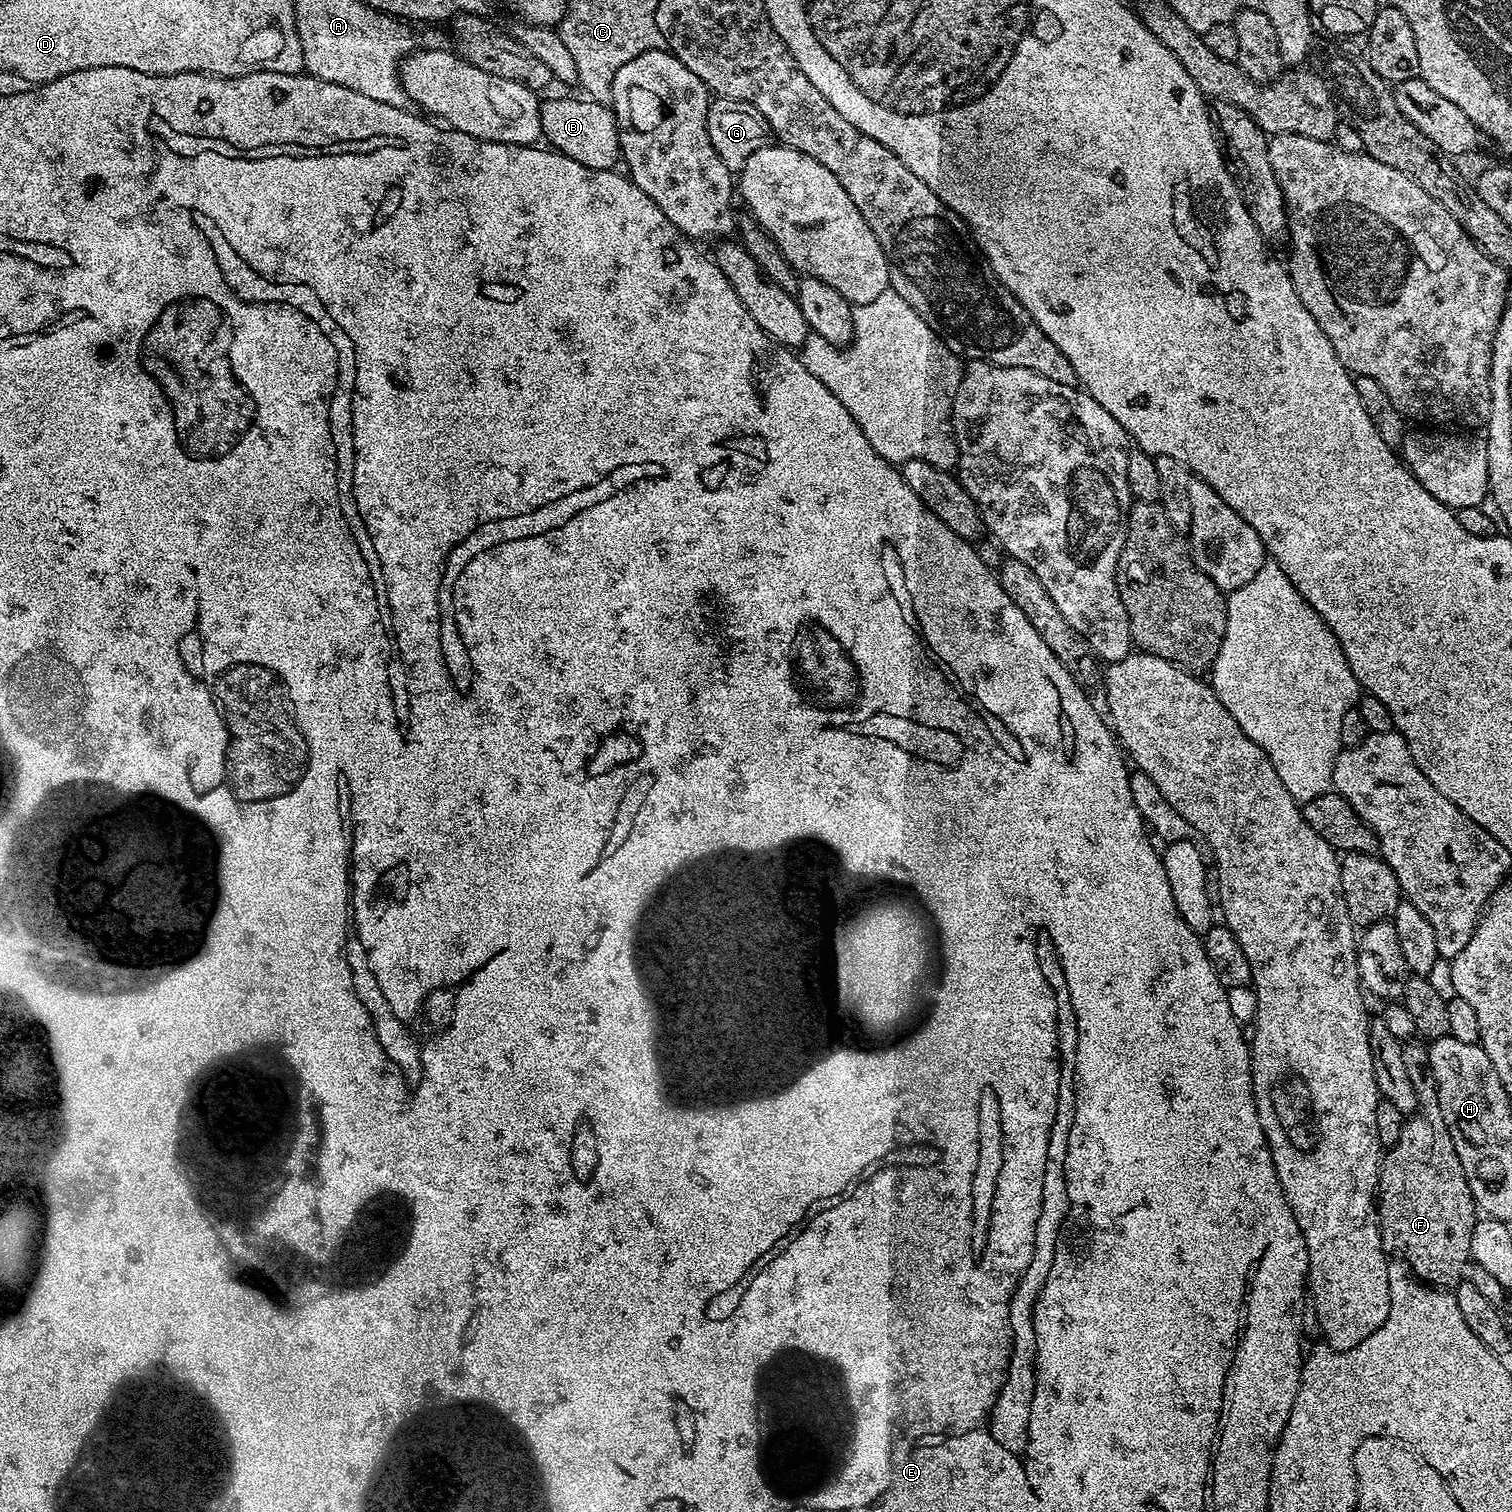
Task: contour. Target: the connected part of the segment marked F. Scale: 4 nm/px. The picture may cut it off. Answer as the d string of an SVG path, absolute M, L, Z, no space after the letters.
M1420 1038L1405 1043L1402 1058L1414 1085L1416 1111L1405 1119L1402 1138L1380 1161L1380 1236L1385 1249L1403 1260L1417 1280L1429 1286L1455 1286L1470 1263L1470 1238L1478 1219L1476 1200L1442 1118L1428 1044Z

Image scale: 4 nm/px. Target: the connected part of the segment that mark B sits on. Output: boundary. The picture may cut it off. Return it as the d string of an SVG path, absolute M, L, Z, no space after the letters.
M589 98L543 99L540 105L540 129L543 139L557 152L594 170L615 169L620 155L620 135L611 107Z

